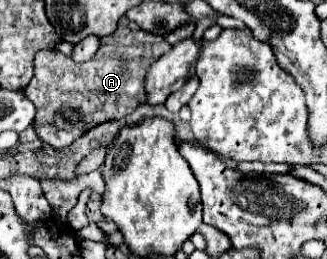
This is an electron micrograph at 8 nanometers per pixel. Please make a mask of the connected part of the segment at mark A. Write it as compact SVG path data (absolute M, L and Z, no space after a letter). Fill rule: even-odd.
M122 17L118 29L110 35L110 45L104 43L98 57L88 63L74 63L60 51L40 53L40 57L36 57L36 73L24 89L24 95L36 105L34 129L38 137L54 149L64 149L92 127L124 119L138 105L148 103L144 89L146 73L152 63L170 49L170 43L162 35L148 33Z

